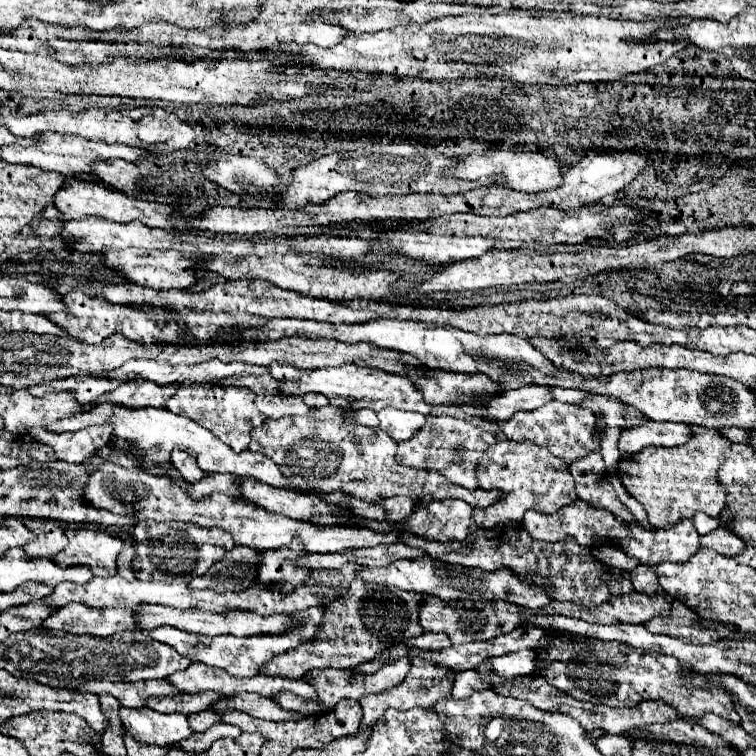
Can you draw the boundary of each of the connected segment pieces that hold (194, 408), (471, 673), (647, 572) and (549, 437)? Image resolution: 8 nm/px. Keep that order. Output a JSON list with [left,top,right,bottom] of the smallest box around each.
[[165,381,267,453],[453,667,493,699],[631,565,657,593],[503,401,601,463]]

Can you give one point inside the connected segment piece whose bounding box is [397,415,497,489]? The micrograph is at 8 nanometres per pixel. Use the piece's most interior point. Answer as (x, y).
(453, 447)

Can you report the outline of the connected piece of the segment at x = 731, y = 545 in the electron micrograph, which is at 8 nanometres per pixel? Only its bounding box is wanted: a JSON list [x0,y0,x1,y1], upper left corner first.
[701,527,745,557]

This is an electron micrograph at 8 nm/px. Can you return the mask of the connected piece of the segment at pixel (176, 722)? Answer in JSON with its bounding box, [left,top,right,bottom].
[119,707,193,747]

